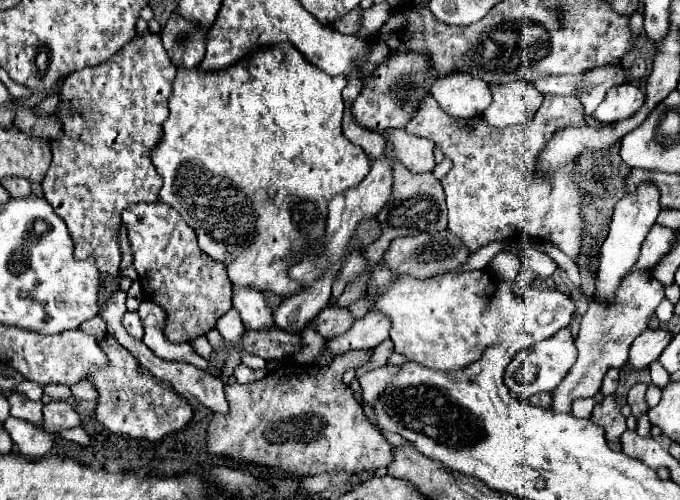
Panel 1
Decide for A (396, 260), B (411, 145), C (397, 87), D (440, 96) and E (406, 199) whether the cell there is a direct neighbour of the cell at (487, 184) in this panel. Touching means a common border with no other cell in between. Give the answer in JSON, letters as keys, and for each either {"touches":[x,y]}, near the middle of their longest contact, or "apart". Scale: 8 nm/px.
{"A":{"touches":[459,239]},"B":{"touches":[420,136]},"C":{"touches":[415,110]},"D":{"touches":[449,113]},"E":{"touches":[445,203]}}

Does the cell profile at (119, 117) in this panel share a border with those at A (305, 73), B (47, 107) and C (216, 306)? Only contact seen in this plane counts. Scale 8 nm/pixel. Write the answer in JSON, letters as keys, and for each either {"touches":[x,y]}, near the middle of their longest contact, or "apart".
{"A":{"touches":[162,136]},"B":{"touches":[58,103]},"C":{"touches":[131,204]}}

